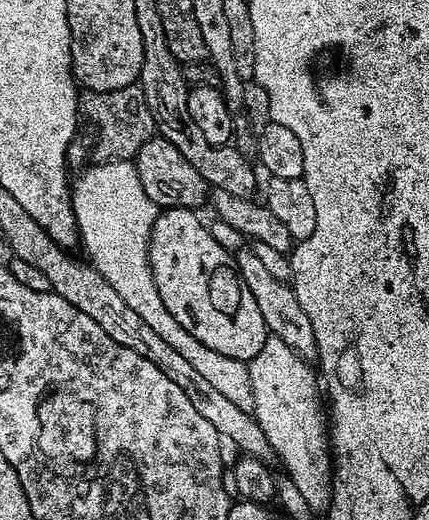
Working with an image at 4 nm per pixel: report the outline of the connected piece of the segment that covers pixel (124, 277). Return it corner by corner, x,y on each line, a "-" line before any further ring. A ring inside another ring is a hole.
129,160
97,162
86,165
78,174
81,175
75,178
71,186
73,215
77,220
80,245
85,245
89,253
88,261
162,340
167,340
175,352
182,354
195,367
195,372
202,374
222,396
227,396
231,404
241,410
252,411
252,384
248,365
231,356
219,356
219,352
211,352
207,344
199,344
199,340
195,340
195,336
191,336
191,332
187,332
187,328
183,328
179,320
167,312
167,304
163,304
163,299
159,297
159,288
155,288
149,267
149,237
159,208
151,196
143,192
136,165

